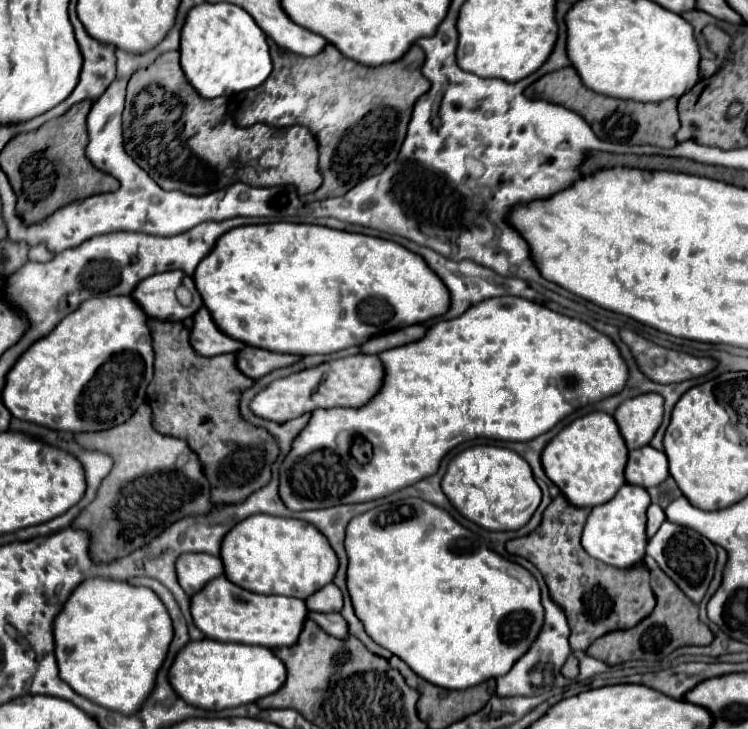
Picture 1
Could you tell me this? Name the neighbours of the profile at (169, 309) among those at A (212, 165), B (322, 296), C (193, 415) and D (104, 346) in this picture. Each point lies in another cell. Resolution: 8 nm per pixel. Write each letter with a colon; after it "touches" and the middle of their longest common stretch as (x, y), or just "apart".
A: apart
B: touches (197, 290)
C: touches (164, 320)
D: touches (139, 306)

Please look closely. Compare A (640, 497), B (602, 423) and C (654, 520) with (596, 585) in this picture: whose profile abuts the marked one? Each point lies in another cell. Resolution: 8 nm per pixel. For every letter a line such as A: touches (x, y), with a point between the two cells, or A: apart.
A: touches (595, 557)
B: touches (572, 503)
C: apart

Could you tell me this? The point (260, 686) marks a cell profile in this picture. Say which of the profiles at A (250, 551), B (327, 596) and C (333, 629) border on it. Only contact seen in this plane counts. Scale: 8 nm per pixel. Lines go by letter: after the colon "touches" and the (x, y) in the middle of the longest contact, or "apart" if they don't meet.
A: apart
B: apart
C: apart

